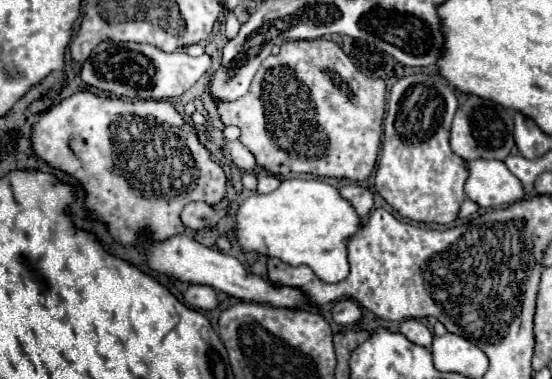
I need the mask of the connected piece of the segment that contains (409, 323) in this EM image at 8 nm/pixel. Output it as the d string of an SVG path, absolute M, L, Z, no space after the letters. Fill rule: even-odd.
M406 319L406 321L402 321L400 333L406 335L408 341L412 341L416 345L422 345L422 347L430 347L430 343L432 343L430 329L422 321L418 321L418 319Z

